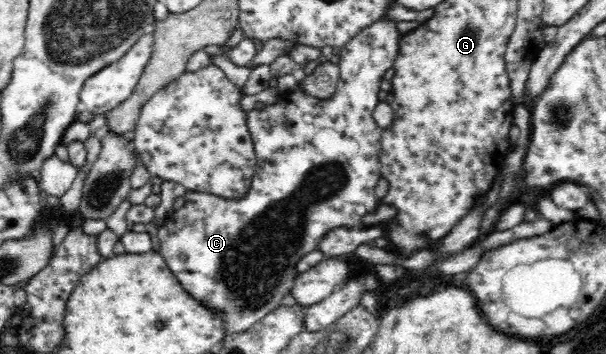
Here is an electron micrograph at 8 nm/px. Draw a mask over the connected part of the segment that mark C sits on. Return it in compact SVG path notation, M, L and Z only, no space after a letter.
M386 17L376 20L370 26L363 28L360 33L352 38L342 49L339 63L340 82L335 88L334 94L330 98L315 98L308 96L309 94L297 88L289 94L281 95L278 102L267 105L264 110L252 110L247 116L247 125L251 139L254 143L254 150L257 158L257 168L255 176L252 178L250 190L248 194L244 194L242 198L236 200L228 200L220 198L214 194L188 191L185 194L184 206L180 210L176 210L170 214L166 228L159 229L159 253L164 257L166 265L174 273L176 279L180 281L180 286L186 289L188 295L192 295L194 299L202 302L202 305L210 307L211 310L221 315L224 321L224 338L230 337L234 333L243 333L248 330L255 322L264 318L266 314L270 314L282 305L282 298L294 286L297 276L300 274L296 270L297 262L309 252L317 249L321 238L336 227L346 226L348 228L361 228L364 226L362 218L370 212L374 212L381 204L380 199L374 193L376 184L381 180L380 171L380 140L382 138L382 129L374 120L374 110L379 104L378 92L380 92L380 83L383 81L386 72L393 68L394 62L398 55L400 40L403 38L398 29L396 29L396 20L389 20Z

